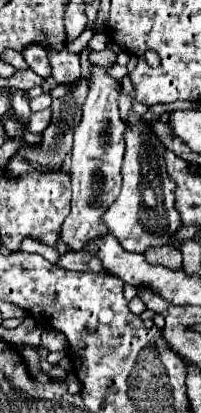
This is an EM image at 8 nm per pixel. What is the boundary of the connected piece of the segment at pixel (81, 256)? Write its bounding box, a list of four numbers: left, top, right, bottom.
[57,251,103,273]

